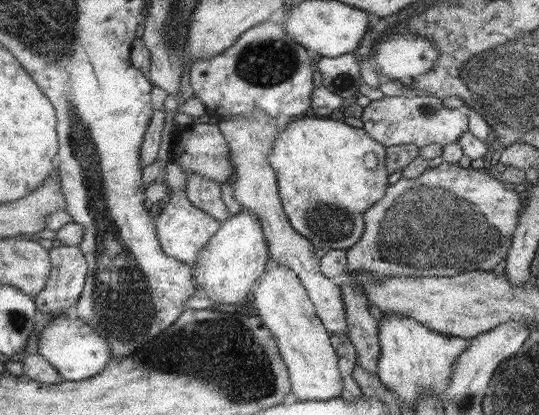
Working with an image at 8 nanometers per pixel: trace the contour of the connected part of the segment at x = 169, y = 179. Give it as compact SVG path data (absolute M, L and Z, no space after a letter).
M170 155L165 161L165 170L167 174L164 183L170 196L167 195L162 202L156 205L159 214L155 228L157 229L159 245L167 256L182 264L189 264L191 267L194 265L199 251L205 247L209 239L221 227L221 223L189 202L185 194L185 173L180 164Z

